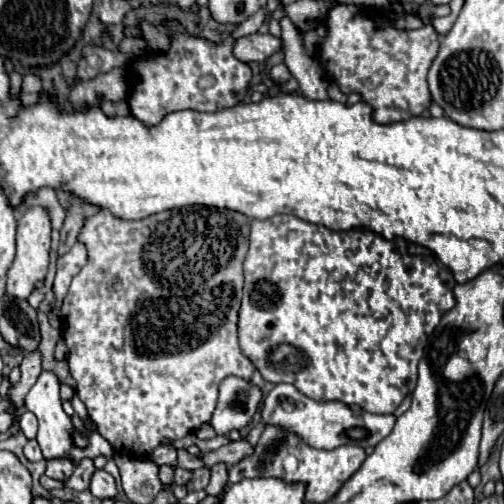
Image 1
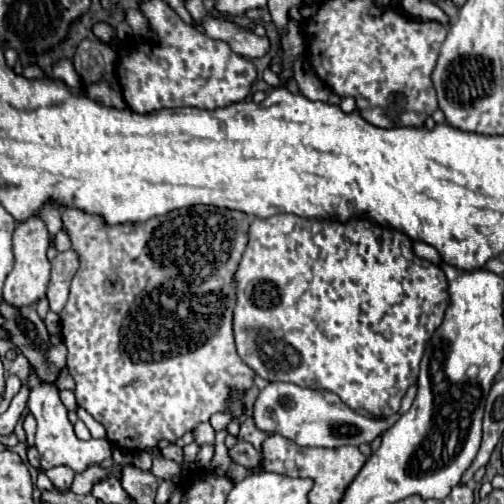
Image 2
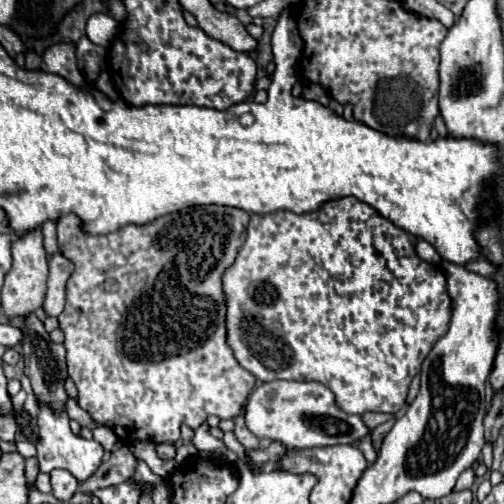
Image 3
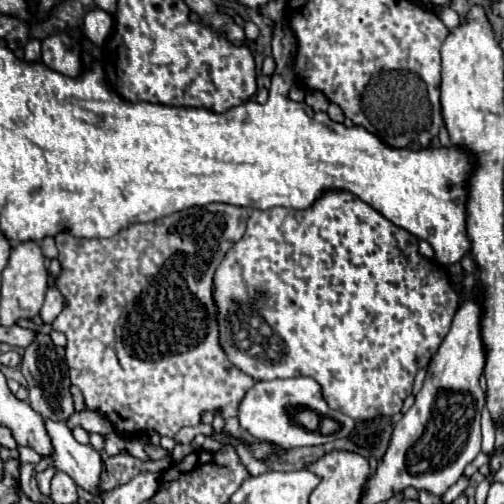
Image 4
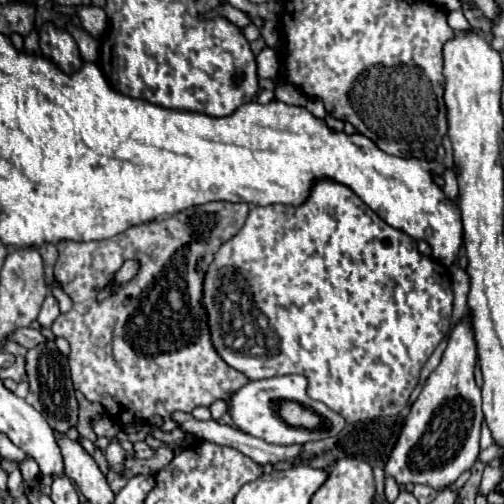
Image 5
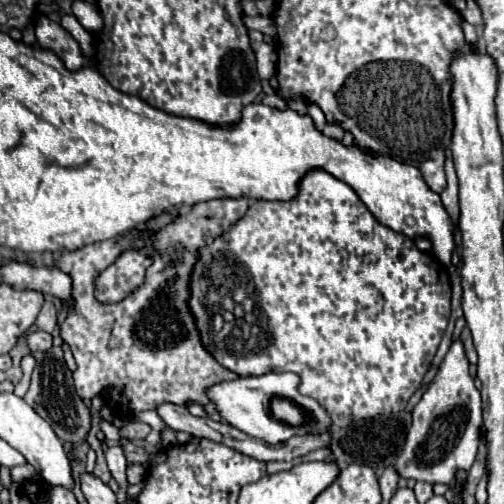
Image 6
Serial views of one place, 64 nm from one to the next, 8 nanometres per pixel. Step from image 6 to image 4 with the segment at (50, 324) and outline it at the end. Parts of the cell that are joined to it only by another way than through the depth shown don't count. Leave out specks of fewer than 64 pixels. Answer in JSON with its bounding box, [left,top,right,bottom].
[40,286,64,324]

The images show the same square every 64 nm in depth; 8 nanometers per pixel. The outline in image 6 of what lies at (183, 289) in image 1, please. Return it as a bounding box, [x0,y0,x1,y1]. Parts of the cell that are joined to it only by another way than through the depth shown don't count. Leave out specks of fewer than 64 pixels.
[56,198,250,418]

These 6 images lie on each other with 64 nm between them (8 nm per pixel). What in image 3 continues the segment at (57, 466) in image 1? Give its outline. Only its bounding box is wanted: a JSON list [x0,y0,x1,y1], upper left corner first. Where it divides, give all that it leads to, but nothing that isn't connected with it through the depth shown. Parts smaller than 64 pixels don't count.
[50,470,78,500]

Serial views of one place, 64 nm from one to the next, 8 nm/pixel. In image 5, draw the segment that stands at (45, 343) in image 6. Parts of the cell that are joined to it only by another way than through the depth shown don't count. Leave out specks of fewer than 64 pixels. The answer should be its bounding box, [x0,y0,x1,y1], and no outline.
[8,328,46,348]

